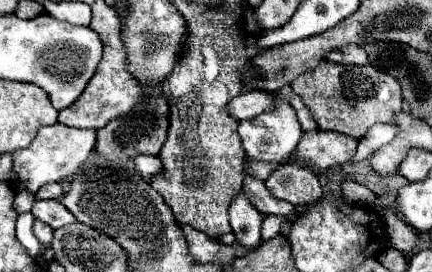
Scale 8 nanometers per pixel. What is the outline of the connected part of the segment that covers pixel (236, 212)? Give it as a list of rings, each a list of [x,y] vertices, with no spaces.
[[[240,194],[230,204],[230,226],[236,236],[236,242],[246,252],[254,252],[260,246],[262,218],[260,218],[260,212],[248,202],[248,198],[244,194]]]

